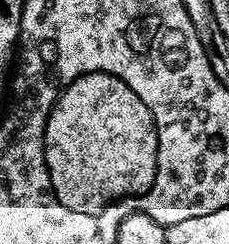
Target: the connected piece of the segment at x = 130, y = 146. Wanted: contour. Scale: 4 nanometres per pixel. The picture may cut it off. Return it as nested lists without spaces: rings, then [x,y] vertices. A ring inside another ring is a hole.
[[[86,73],[85,75],[81,75],[73,83],[63,88],[58,99],[55,101],[55,106],[51,109],[51,114],[47,120],[43,150],[45,151],[47,170],[51,176],[51,191],[62,205],[69,207],[73,211],[81,212],[85,215],[97,215],[98,213],[102,213],[104,209],[119,203],[115,201],[123,201],[126,197],[128,197],[128,199],[134,199],[149,192],[155,182],[158,146],[157,127],[155,126],[153,115],[149,109],[145,107],[145,103],[141,103],[141,99],[137,99],[135,92],[132,91],[120,77],[113,77],[108,73]]]

